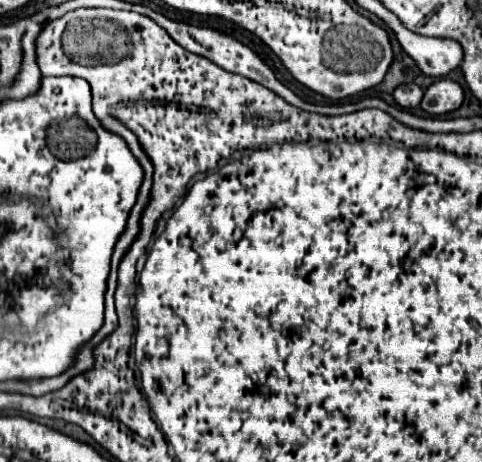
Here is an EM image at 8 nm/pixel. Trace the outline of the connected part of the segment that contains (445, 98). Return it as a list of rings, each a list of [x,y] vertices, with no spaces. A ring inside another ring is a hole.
[[[438,79],[426,89],[420,105],[430,115],[442,115],[458,109],[462,101],[464,101],[464,89],[460,83],[450,79]]]

